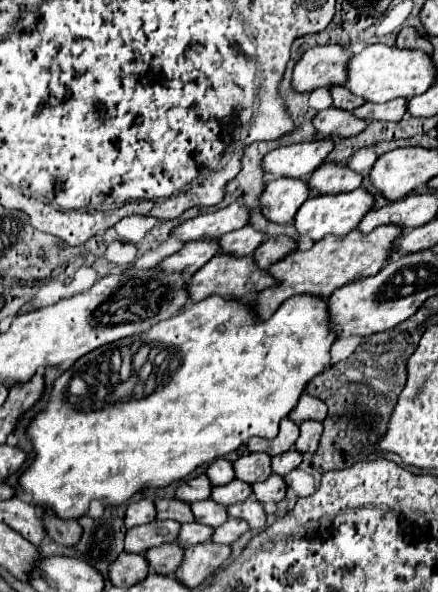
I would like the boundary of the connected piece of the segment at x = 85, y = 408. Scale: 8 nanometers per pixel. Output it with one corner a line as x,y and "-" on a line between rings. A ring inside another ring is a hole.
211,295
188,309
190,304
192,301
188,299
184,307
177,313
181,313
181,315
161,321
141,335
125,337
125,339
113,341
109,345
103,345
99,349
93,349
91,353
77,359
61,377
55,379
47,407
41,409
25,427
25,437
33,445
33,461
19,477
19,487
31,495
31,505
39,507
41,515
45,511
53,511
63,521
79,519
89,513
89,503
93,499
101,501
105,507
117,507
117,505
129,501
135,493
139,493
143,489
159,489
159,487
171,485
173,481
185,479
197,467
209,465
215,459
227,455
229,451
235,451
237,447
247,443
247,439
253,435
273,439
279,431
279,421
295,407
301,391
305,389
305,383
331,365
329,347
335,341
335,335
327,327
327,301
323,301
319,297
293,295
273,313
273,317
269,321
259,321
251,313
249,305
245,305
245,303
227,303
227,299
223,301
217,295

